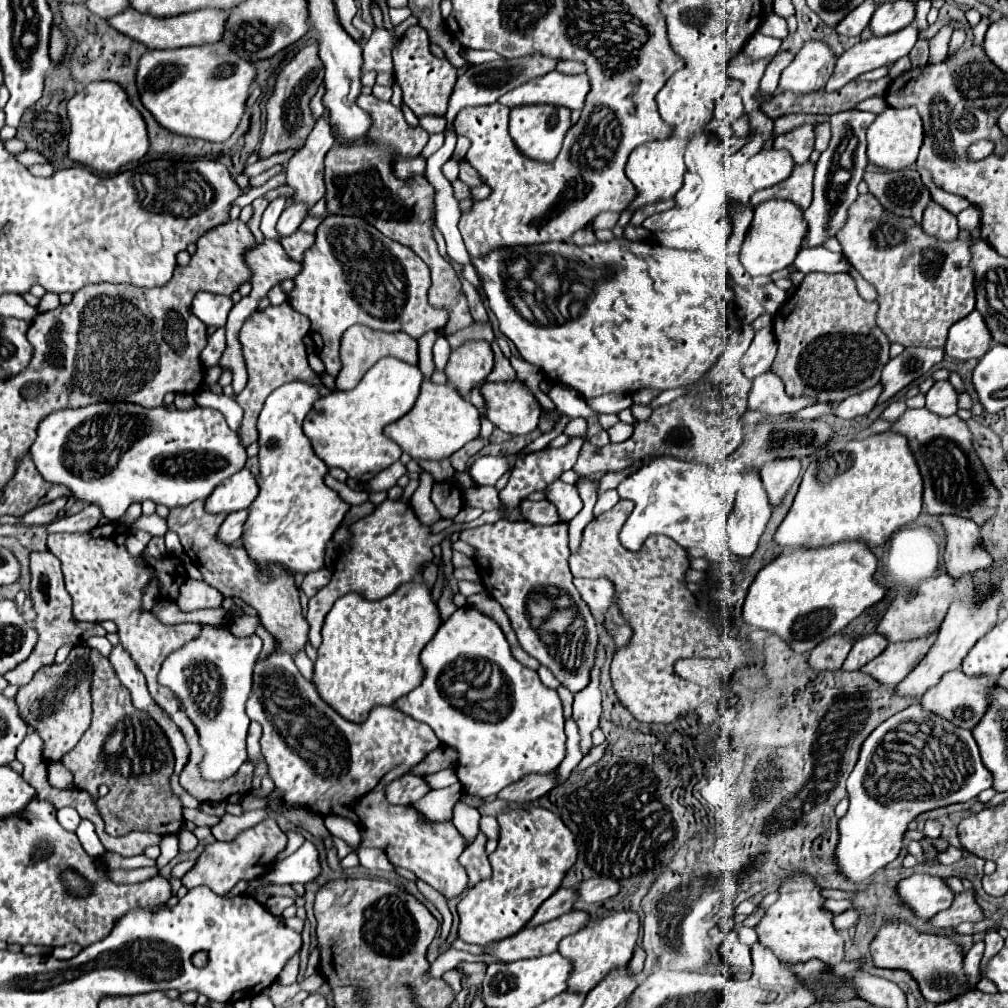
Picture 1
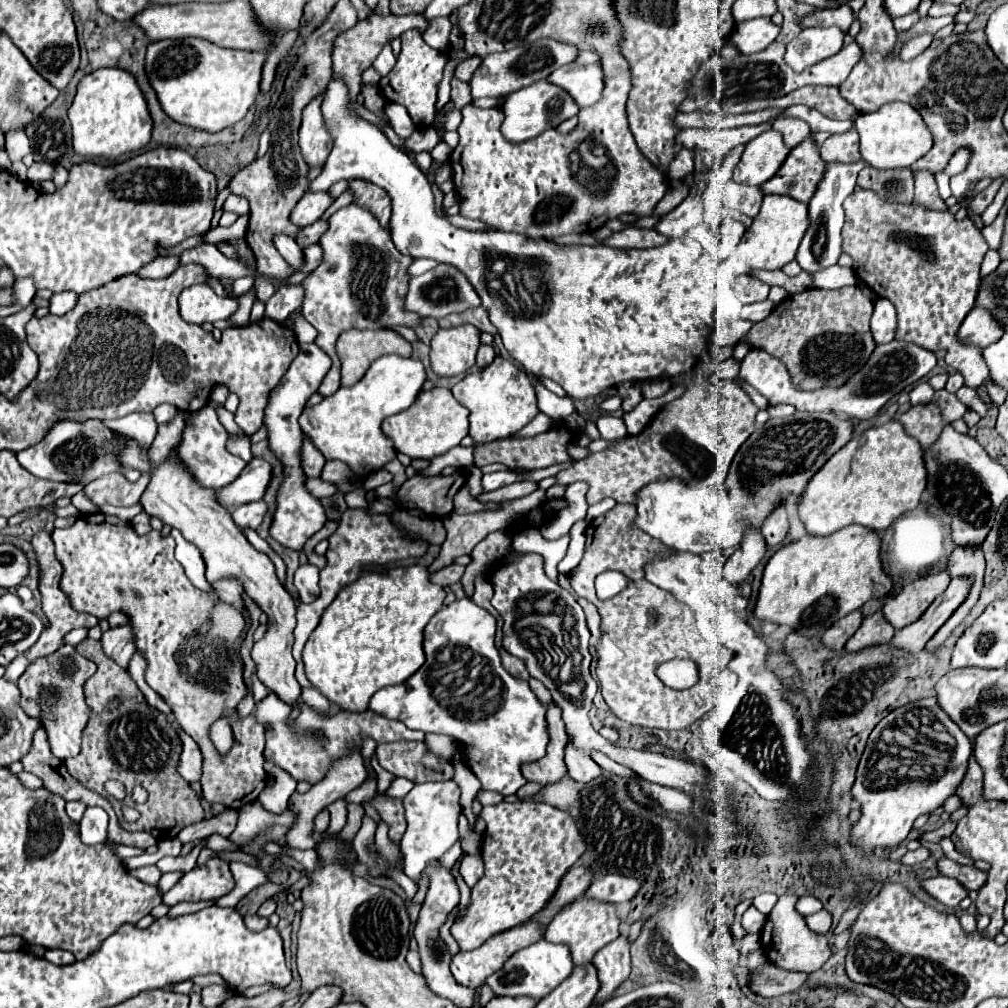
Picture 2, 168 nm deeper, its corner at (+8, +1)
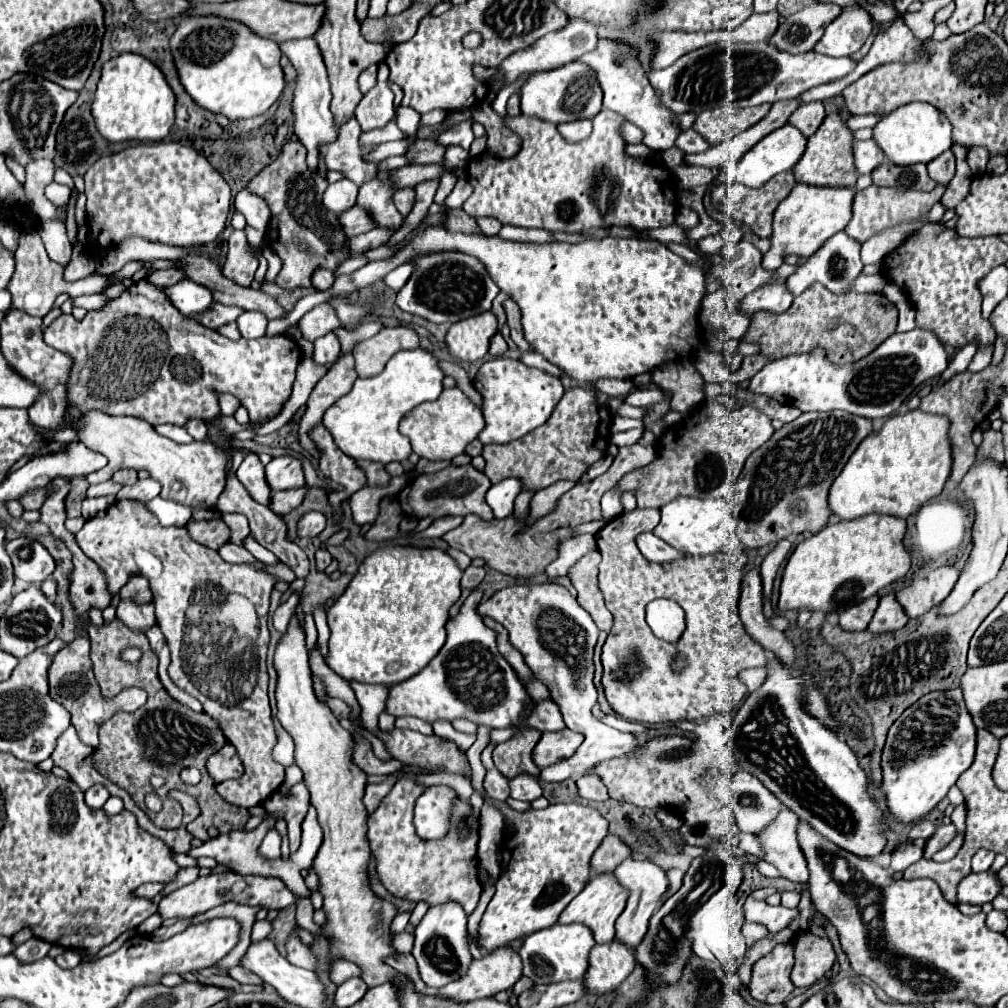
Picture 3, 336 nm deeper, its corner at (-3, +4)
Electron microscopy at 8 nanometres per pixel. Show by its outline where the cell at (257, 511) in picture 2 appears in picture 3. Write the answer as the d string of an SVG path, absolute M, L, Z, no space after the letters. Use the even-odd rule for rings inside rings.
M296 488L296 490L282 490L282 492L274 492L270 498L268 508L278 514L278 516L286 516L290 510L294 510L296 506L302 504L306 488Z

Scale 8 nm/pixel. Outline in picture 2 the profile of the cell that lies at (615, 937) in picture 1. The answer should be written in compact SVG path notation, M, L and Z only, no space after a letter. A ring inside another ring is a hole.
M589 897L575 899L573 903L559 909L557 915L549 921L549 925L545 929L547 941L569 945L575 965L583 965L583 963L593 961L595 951L605 947L615 937L619 937L619 917L617 917L615 905L603 903L597 899L589 899Z

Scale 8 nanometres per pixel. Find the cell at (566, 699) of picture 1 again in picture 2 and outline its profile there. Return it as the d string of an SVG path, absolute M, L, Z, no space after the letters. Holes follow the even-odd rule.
M551 703L547 709L547 731L549 731L549 745L545 757L535 763L525 763L521 767L523 777L527 781L535 781L543 785L557 783L567 775L567 767L563 761L565 747L567 747L567 733L563 731L563 719L555 703Z

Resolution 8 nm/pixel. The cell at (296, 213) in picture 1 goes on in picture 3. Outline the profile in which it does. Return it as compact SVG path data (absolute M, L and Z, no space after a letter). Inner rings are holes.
M344 178L344 180L334 182L326 188L324 206L330 212L340 214L340 212L344 212L356 204L356 196L358 196L358 186L354 182L350 182L348 178Z

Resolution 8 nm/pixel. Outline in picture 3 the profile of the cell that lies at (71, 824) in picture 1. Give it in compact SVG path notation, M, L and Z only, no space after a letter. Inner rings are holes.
M100 784L92 786L90 790L86 790L84 796L86 796L86 804L88 804L90 808L94 808L94 810L100 810L100 808L106 804L106 800L110 798L108 790L106 790L104 786L100 786Z

